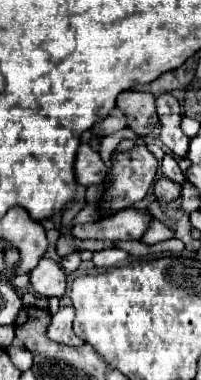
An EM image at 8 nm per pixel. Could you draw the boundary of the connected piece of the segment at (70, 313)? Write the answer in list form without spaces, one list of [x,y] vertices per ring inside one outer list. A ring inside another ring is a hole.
[[[60,307],[52,315],[52,323],[48,327],[48,337],[56,343],[70,345],[70,347],[82,345],[84,341],[80,337],[76,337],[72,331],[72,319],[74,319],[74,307]]]

